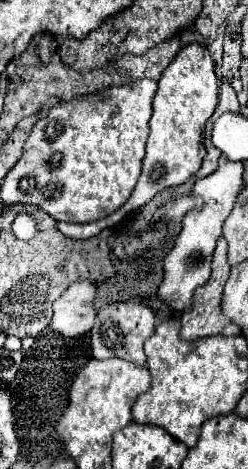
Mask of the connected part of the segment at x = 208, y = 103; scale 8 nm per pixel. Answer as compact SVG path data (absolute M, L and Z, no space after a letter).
M191 43L183 47L159 79L159 89L153 97L153 115L149 121L151 133L147 139L147 155L143 159L143 171L127 203L121 205L109 217L93 221L93 223L85 223L85 225L59 223L59 231L71 239L91 239L99 235L103 229L119 223L127 213L145 205L161 189L181 185L191 175L195 175L205 157L203 129L205 129L207 119L213 115L217 107L217 97L219 97L219 85L217 85L211 53L199 43Z

